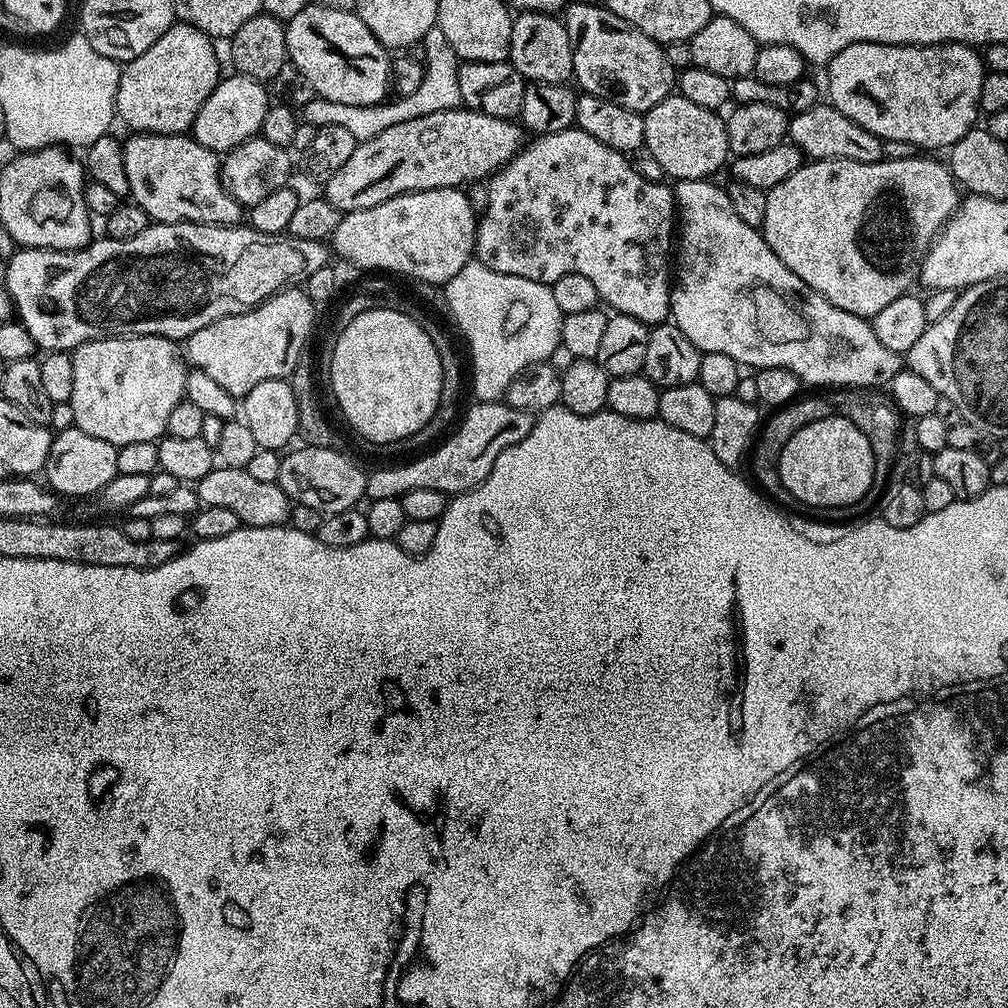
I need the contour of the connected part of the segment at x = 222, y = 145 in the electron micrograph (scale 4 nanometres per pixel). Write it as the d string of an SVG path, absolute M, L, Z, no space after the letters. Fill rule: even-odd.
M239 74L225 75L216 89L202 102L202 110L194 118L190 135L202 146L217 154L227 154L242 142L253 139L262 126L262 118L266 118L266 110L270 97L263 83L252 80L249 76Z

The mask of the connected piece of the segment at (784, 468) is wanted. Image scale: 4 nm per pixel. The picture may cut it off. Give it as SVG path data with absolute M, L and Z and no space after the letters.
M833 414L818 422L805 422L802 430L782 446L780 476L783 486L801 506L822 507L824 492L834 507L845 508L858 502L874 482L874 451L866 434L841 414Z

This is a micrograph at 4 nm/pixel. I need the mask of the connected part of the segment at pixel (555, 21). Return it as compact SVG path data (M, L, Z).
M520 12L513 19L510 30L510 50L507 61L522 74L525 81L537 84L538 82L550 82L551 84L562 84L573 79L574 66L574 36L567 32L567 26L559 15L551 12Z

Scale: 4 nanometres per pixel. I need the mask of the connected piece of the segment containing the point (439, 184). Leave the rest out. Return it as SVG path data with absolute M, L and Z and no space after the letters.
M463 106L426 114L422 118L410 118L406 122L390 126L390 130L382 130L382 134L374 138L359 141L354 154L350 154L345 164L335 174L330 174L328 180L323 181L322 195L343 214L354 210L370 210L407 192L425 192L431 188L460 188L468 186L464 184L471 180L484 182L493 172L509 164L525 143L526 132L519 123L473 112L471 108Z

